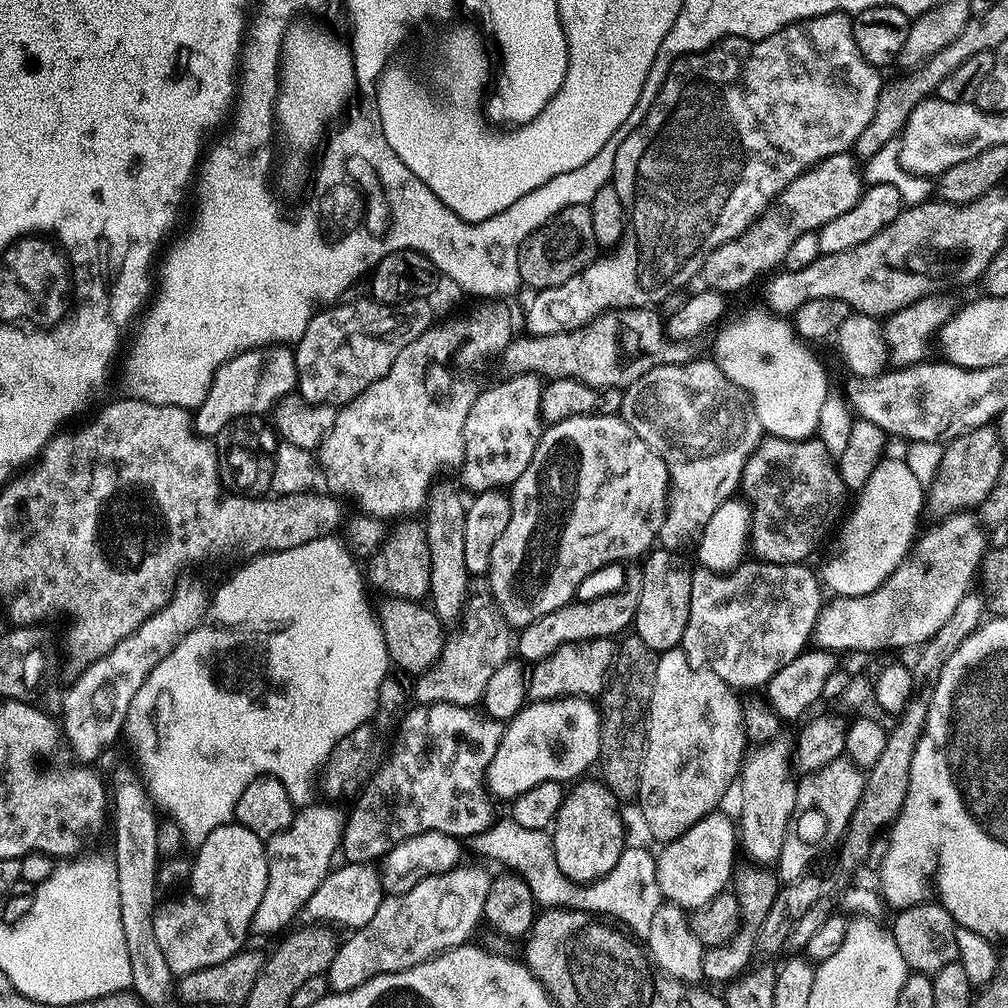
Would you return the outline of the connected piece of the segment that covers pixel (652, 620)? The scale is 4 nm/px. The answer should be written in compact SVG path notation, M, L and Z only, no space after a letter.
M657 547L647 553L643 561L644 572L639 573L640 593L634 632L642 638L642 642L646 642L646 646L650 646L650 650L654 650L657 654L681 647L680 639L690 618L690 582L694 568L682 557L680 552Z

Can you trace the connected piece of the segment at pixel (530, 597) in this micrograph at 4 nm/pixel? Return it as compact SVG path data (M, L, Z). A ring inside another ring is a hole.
M619 414L575 416L549 424L541 431L530 466L522 470L522 478L510 485L510 522L506 522L502 538L494 542L494 554L490 554L486 573L492 597L513 629L525 628L530 622L573 603L580 583L587 576L597 574L619 560L639 561L657 543L664 517L668 514L668 467L657 452L642 442L642 438L631 434L612 436L612 432L628 431L628 423ZM530 536L564 536L558 562L552 562L552 552L546 552L544 548L548 540L534 542ZM588 546L594 546L594 554L598 552L602 560L582 562L580 556L584 556L584 548Z

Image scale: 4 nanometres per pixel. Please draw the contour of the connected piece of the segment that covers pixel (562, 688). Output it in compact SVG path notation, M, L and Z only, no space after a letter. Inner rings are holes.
M592 639L580 644L559 647L554 654L537 661L526 678L526 696L532 702L565 699L580 696L584 699L600 695L615 660L616 644L613 639Z

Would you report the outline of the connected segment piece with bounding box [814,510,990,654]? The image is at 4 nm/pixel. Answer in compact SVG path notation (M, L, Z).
M971 511L955 512L952 516L939 519L928 533L921 535L912 545L911 552L890 574L890 578L879 581L873 592L836 596L825 603L816 619L814 640L821 649L833 654L840 652L876 652L879 648L912 648L923 646L950 619L950 614L958 607L958 602L973 587L972 579L977 579L989 551L985 525Z

